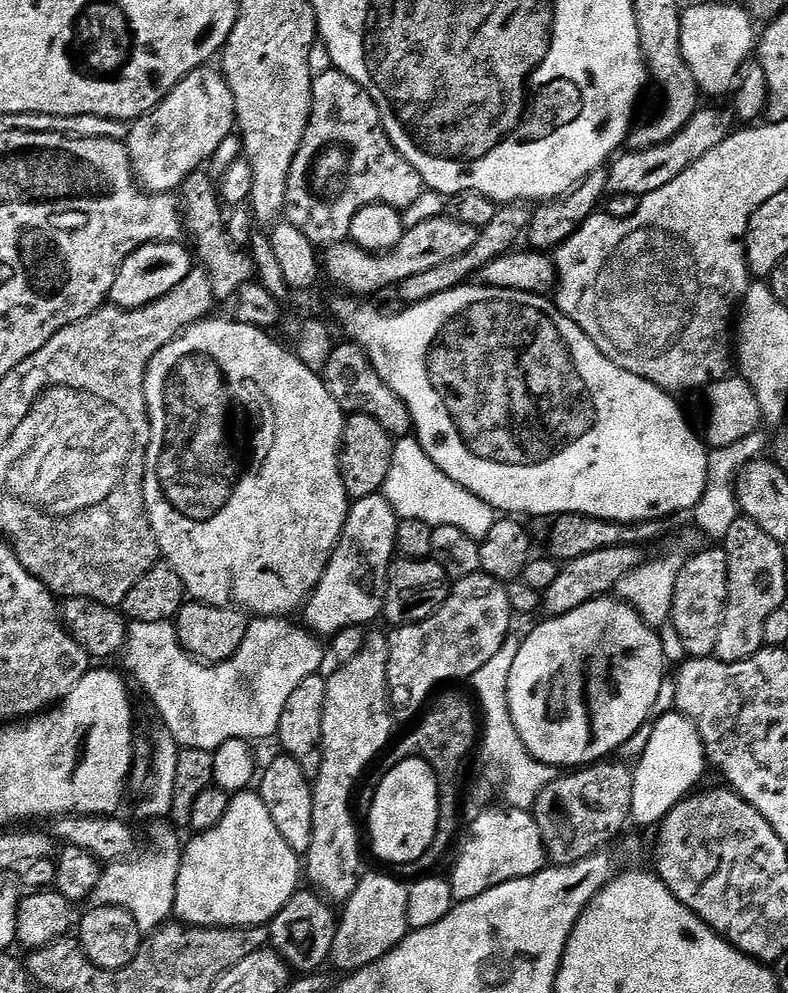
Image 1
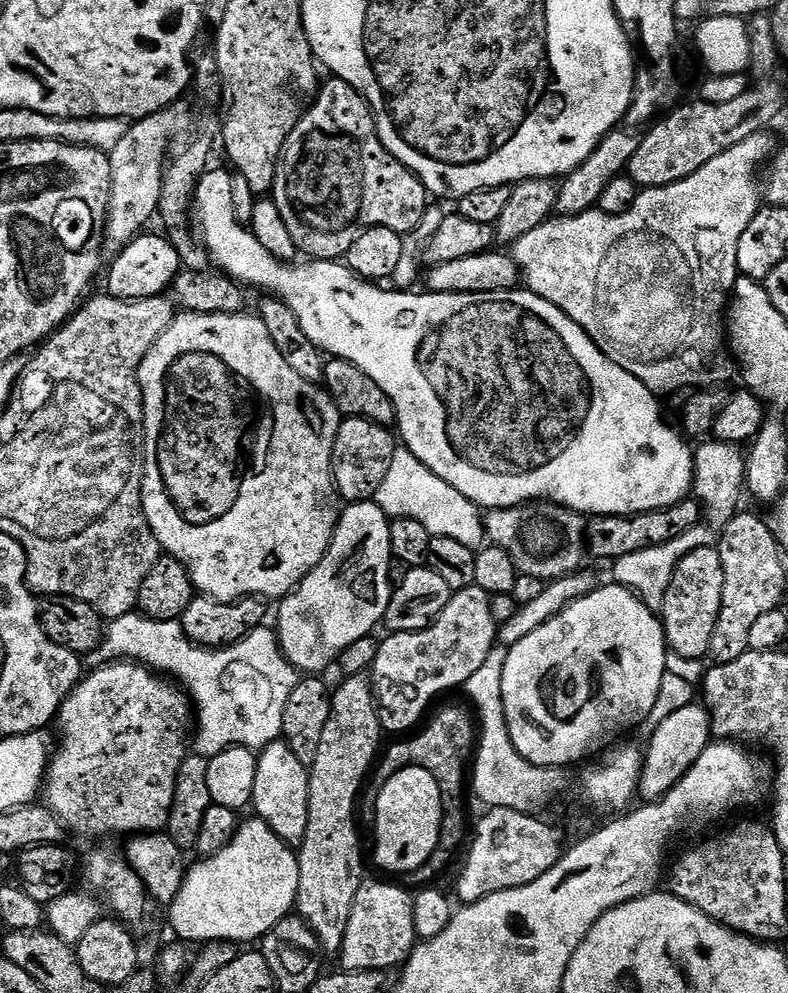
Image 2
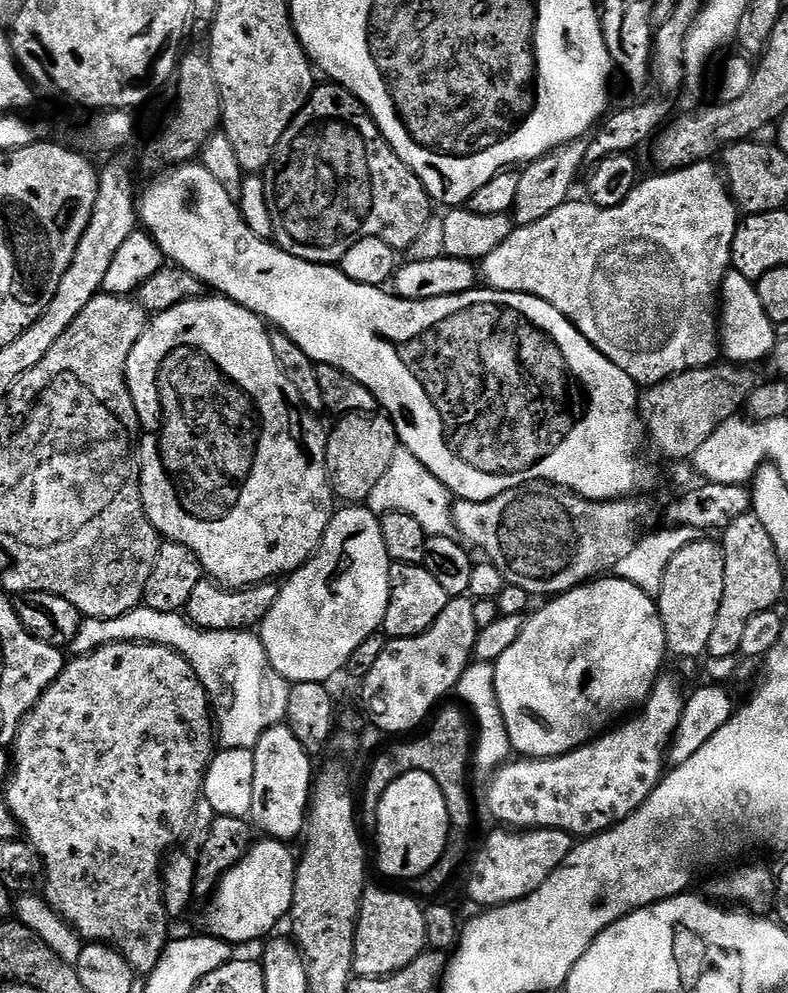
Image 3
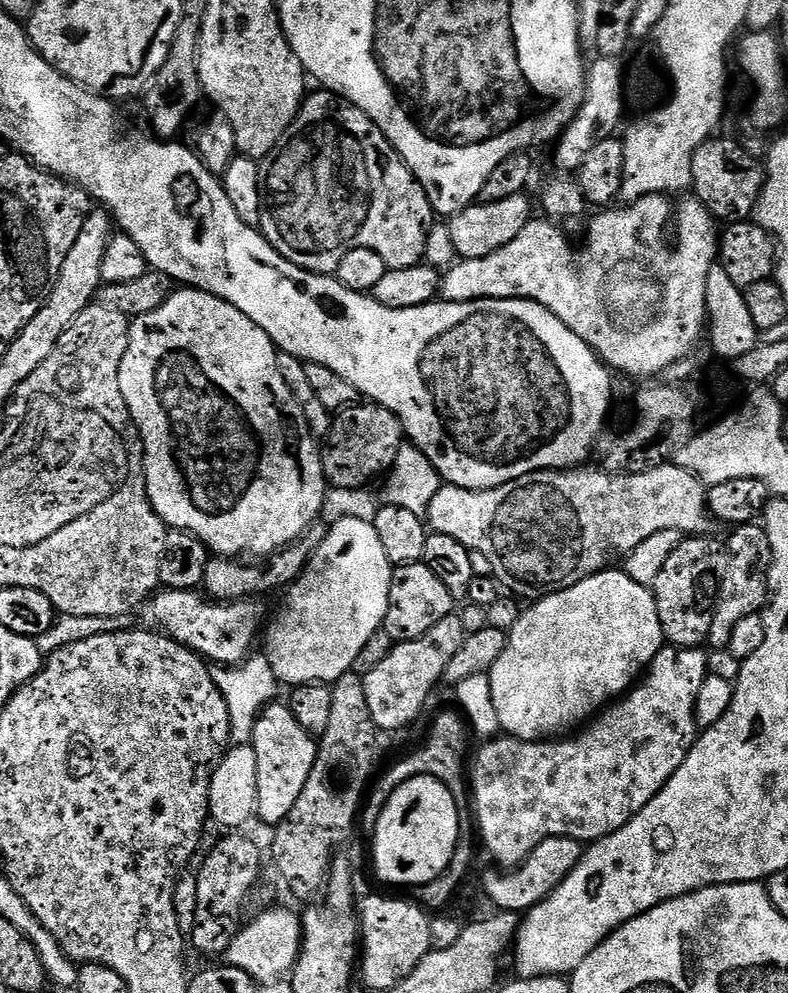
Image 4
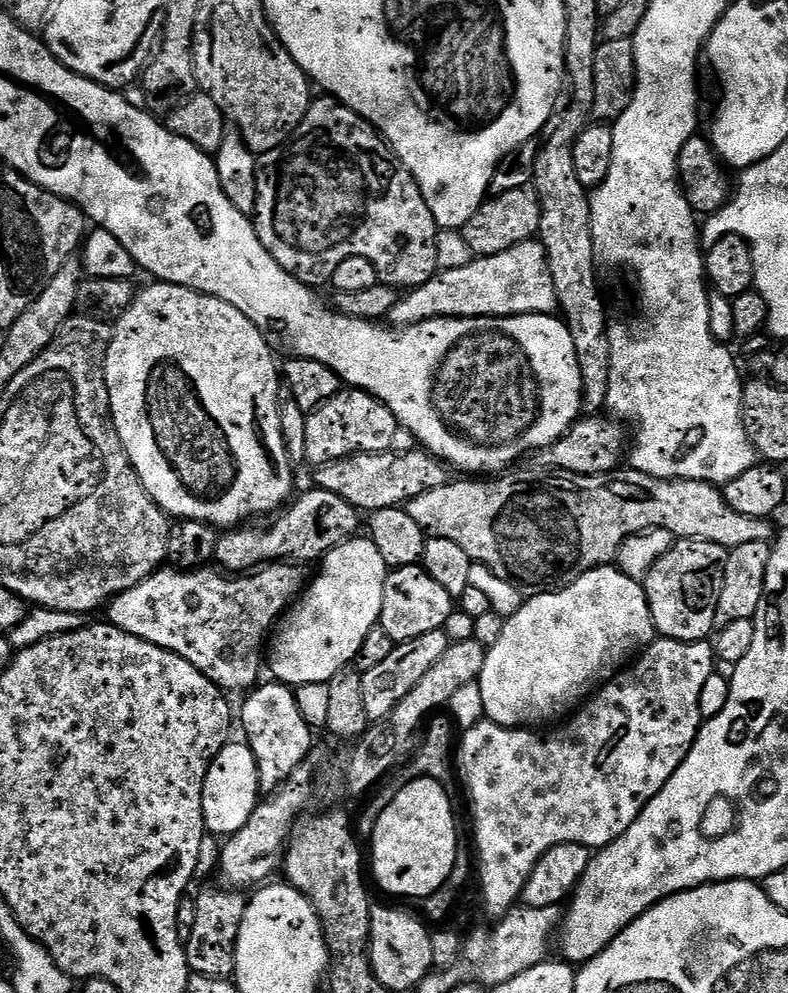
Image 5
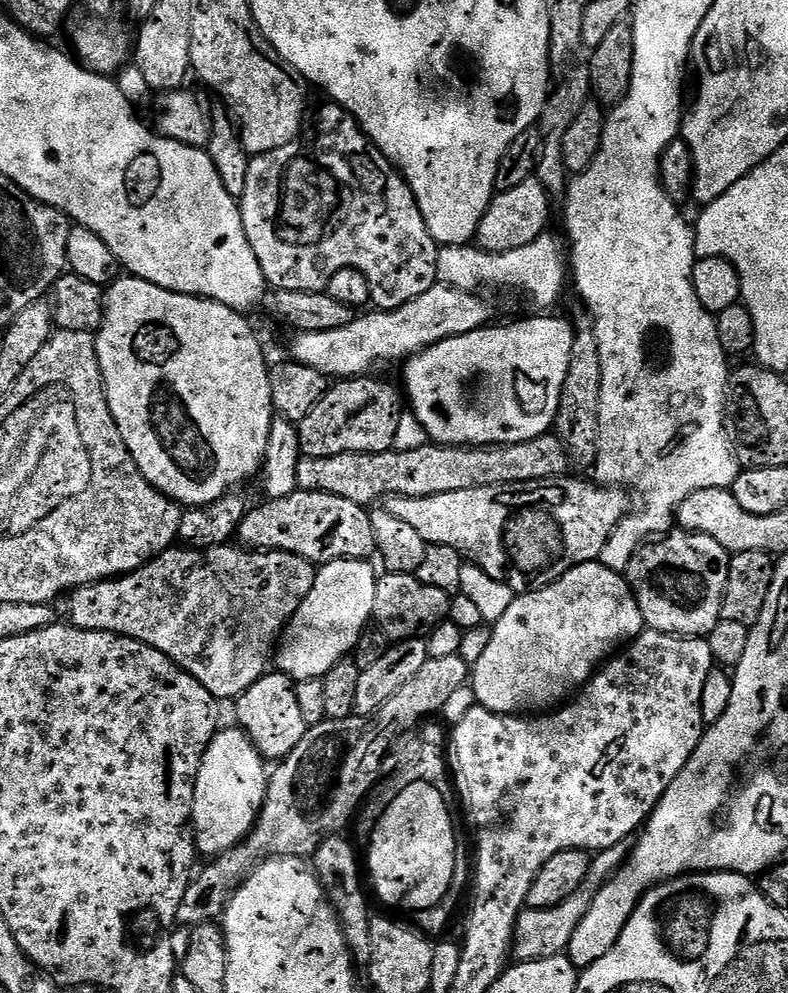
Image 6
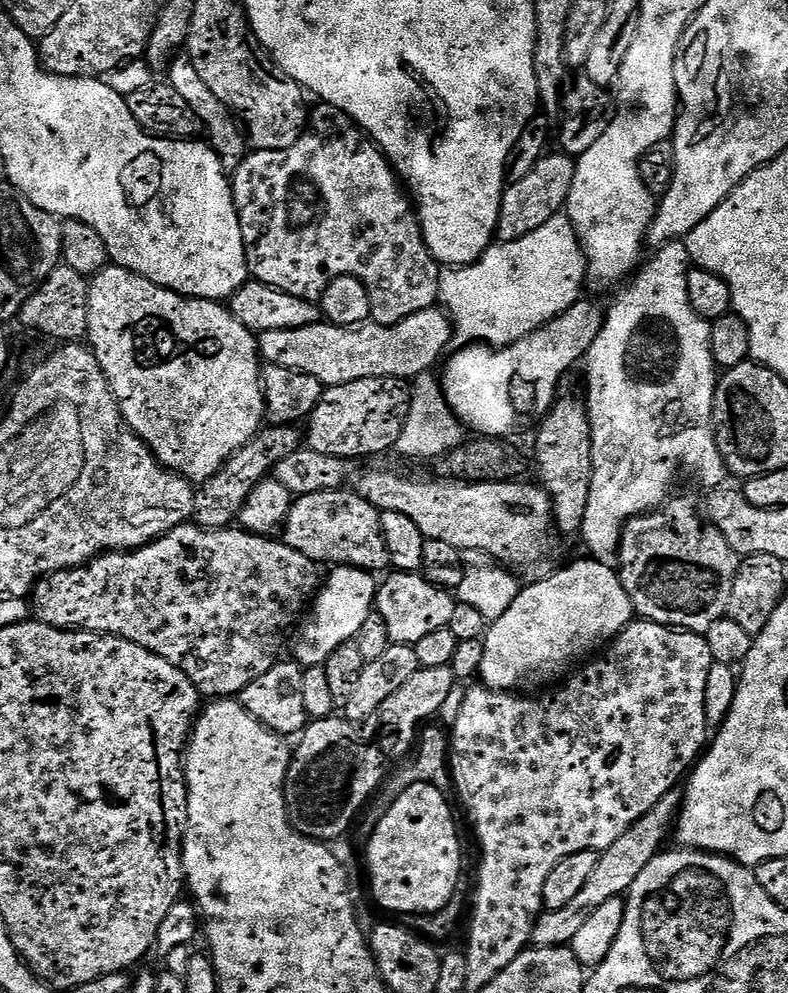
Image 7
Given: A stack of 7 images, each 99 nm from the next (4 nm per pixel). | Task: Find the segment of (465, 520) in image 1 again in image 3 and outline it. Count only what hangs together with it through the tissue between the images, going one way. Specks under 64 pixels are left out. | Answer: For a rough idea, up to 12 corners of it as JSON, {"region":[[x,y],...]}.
{"region":[[401,446],[367,507],[455,535],[453,497]]}

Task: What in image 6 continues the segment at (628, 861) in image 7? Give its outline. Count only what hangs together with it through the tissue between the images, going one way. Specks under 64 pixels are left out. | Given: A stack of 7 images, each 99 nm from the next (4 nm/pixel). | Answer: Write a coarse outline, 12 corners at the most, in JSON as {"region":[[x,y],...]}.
{"region":[[629,845],[595,853],[582,886],[549,908],[525,907],[512,935],[520,962],[565,955]]}

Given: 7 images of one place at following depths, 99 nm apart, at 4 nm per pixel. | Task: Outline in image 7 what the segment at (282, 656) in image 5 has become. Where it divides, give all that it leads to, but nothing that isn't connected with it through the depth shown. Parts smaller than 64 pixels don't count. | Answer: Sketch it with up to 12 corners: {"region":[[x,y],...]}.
{"region":[[347,566],[327,573],[290,636],[295,663],[324,665],[355,641],[378,580]]}

